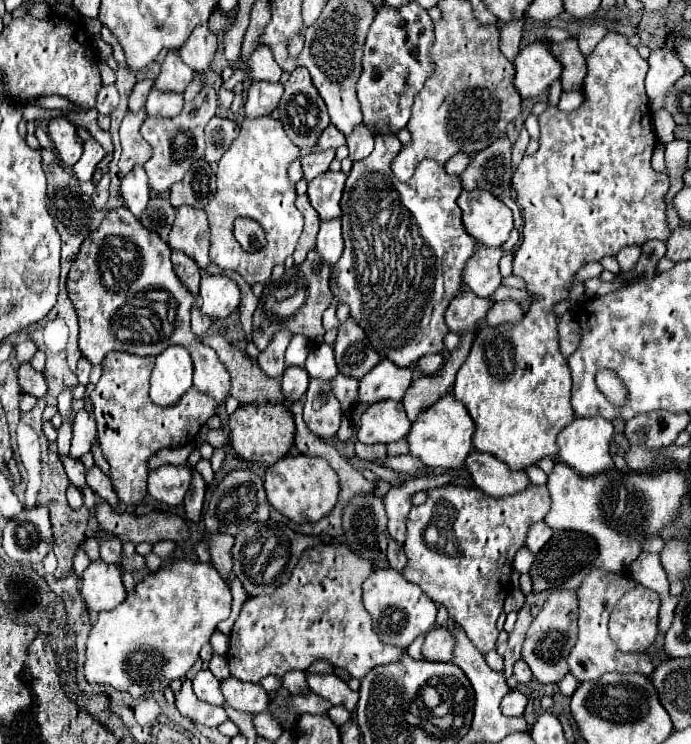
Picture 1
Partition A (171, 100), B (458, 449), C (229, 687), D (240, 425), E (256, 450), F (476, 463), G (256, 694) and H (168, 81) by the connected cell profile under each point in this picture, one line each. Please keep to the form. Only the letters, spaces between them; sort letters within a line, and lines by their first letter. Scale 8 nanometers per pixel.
A
B
C G
D E
F
H

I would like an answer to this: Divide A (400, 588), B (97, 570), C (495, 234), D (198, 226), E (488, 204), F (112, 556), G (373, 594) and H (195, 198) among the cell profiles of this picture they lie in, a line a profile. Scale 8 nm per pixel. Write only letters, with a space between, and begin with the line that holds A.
A G
B
C E
D
F
H

